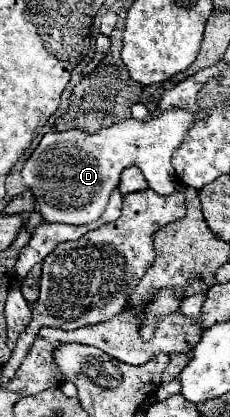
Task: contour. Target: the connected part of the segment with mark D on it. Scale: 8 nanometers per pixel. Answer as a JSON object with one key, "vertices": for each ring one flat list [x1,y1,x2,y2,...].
{"vertices":[[171,110,163,112,159,118,151,120,123,120,119,124,113,124,111,128,103,128,97,134,85,134,81,130,67,130,67,132,47,132,37,150,31,154,31,158,23,166,23,180,35,194,35,200,39,204,43,222,63,222,63,224,89,224,97,220,107,200,113,192,113,188,119,184,119,174,127,166,139,166,149,188,157,194,169,196,169,192,175,190,175,172,171,164,173,152,183,142,189,126,195,122,195,116,187,110]]}

